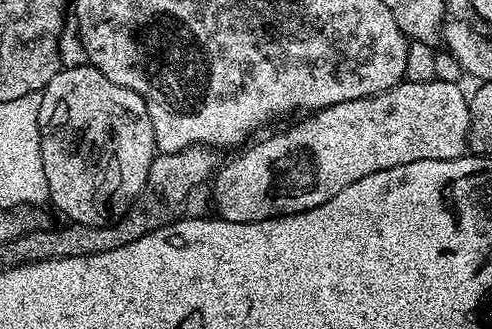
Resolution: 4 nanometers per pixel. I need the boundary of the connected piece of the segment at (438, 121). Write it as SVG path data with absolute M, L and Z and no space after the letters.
M406 79L400 85L391 87L382 93L376 93L363 99L351 99L347 103L335 103L327 106L326 109L310 112L308 115L302 116L305 118L295 122L290 129L285 129L282 133L273 133L270 137L263 138L258 145L250 144L248 148L241 151L246 151L246 153L239 154L234 161L229 161L226 165L224 162L212 178L212 208L215 213L217 211L216 216L222 221L247 223L248 221L266 221L268 217L284 217L286 213L302 213L327 203L327 199L339 195L339 191L343 191L343 187L351 187L351 183L355 183L355 179L363 179L363 175L371 175L375 171L387 171L391 167L399 167L403 163L419 163L427 159L454 161L466 156L469 143L469 97L455 82L441 80L411 81Z

